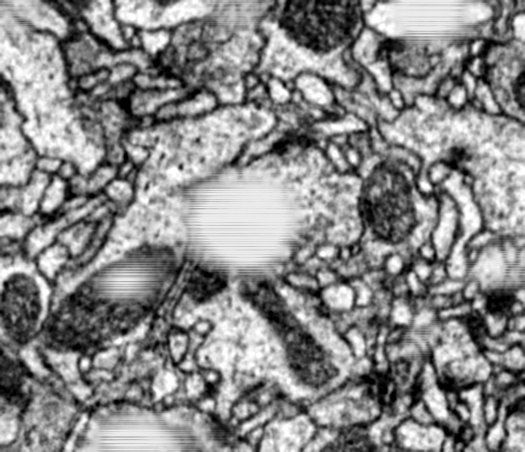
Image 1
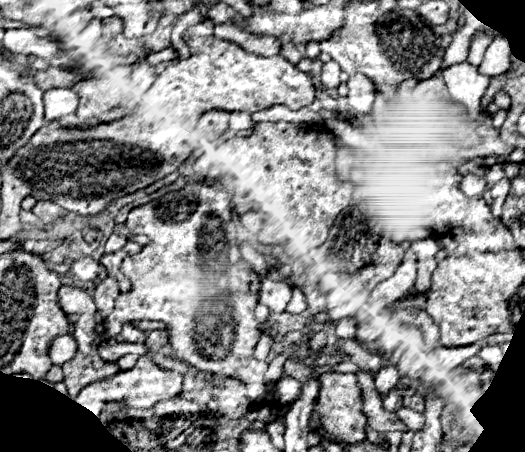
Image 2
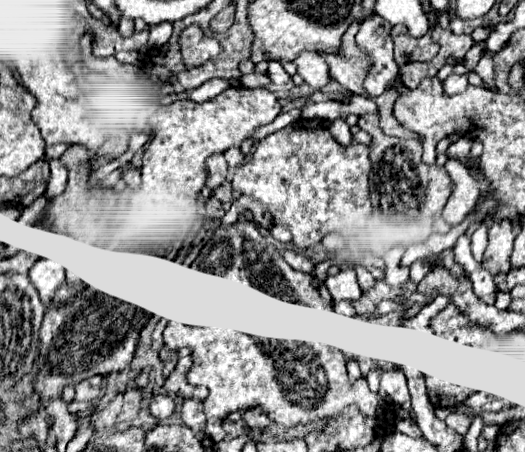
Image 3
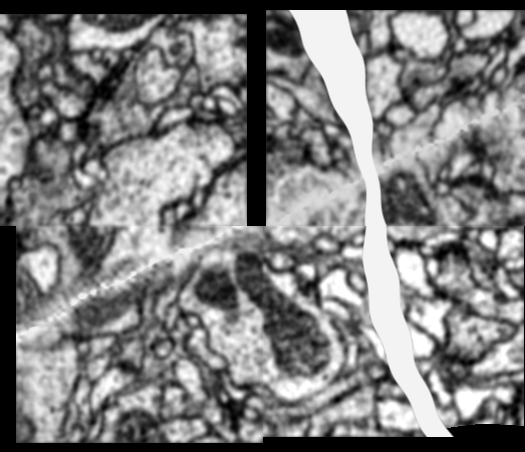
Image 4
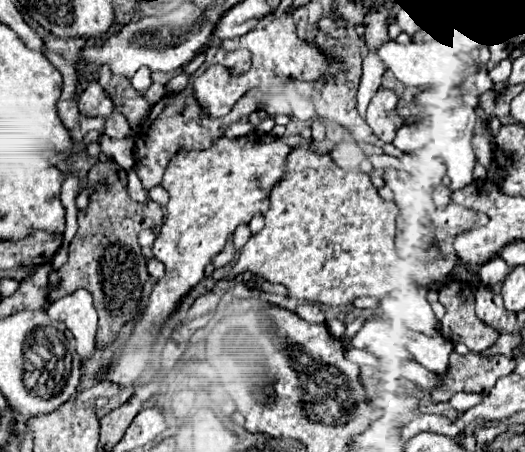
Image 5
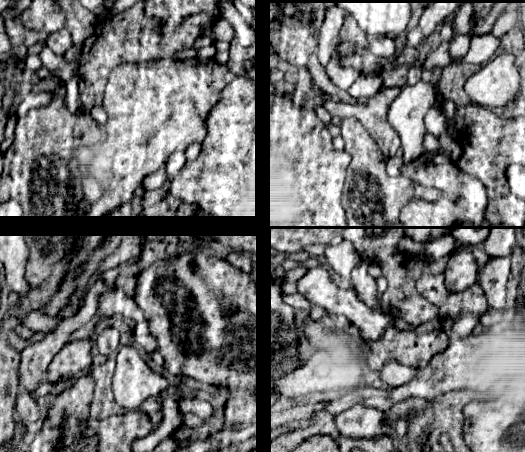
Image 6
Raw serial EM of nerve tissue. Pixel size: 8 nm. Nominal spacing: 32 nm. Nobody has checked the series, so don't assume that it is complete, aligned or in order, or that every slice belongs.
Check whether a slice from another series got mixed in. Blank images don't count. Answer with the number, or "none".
none

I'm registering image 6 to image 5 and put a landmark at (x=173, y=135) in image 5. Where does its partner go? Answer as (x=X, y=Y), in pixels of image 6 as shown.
(x=117, y=54)

